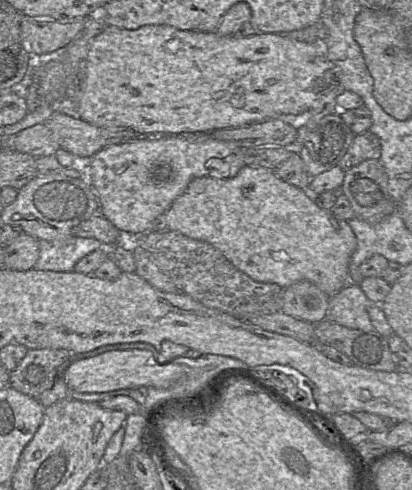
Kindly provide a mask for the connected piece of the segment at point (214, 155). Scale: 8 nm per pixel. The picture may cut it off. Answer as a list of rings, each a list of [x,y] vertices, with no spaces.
[[[192,132],[140,136],[136,140],[110,145],[91,156],[87,164],[91,185],[99,199],[100,213],[120,232],[130,232],[136,235],[159,230],[161,216],[186,190],[193,179],[206,175],[231,178],[247,165],[240,146],[213,139],[206,133]]]

